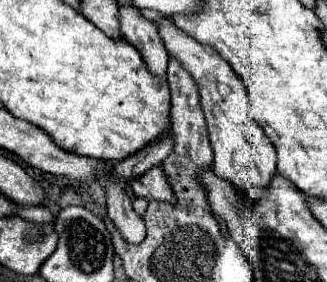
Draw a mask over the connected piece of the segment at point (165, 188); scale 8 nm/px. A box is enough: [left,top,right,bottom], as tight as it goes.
[131,166,175,202]

